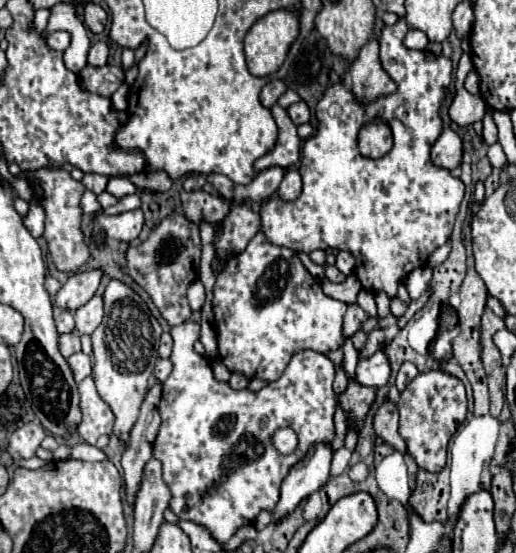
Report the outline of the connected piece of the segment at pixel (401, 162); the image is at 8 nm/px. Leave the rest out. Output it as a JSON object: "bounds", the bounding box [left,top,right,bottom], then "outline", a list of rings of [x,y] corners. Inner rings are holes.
{"bounds":[259,17,463,297],"outline":[[[401,17],[395,25],[385,27],[381,33],[381,65],[397,83],[397,91],[379,97],[369,105],[361,105],[353,97],[353,91],[343,85],[343,81],[327,87],[315,111],[315,117],[319,121],[317,135],[309,137],[303,145],[303,157],[299,167],[303,177],[301,195],[295,201],[271,197],[269,201],[261,203],[259,211],[261,229],[273,245],[289,247],[297,253],[307,255],[317,249],[349,251],[355,257],[355,275],[361,281],[363,289],[369,293],[385,291],[389,297],[395,297],[397,287],[405,281],[405,277],[413,269],[427,265],[431,253],[451,237],[451,229],[463,201],[463,181],[453,177],[447,169],[433,165],[433,161],[429,159],[429,149],[443,131],[439,111],[445,97],[449,95],[449,85],[453,81],[453,65],[449,57],[437,55],[433,59],[427,59],[425,51],[407,49],[403,45],[407,31],[407,21],[405,17]],[[377,115],[381,119],[387,119],[395,143],[385,157],[381,157],[379,161],[369,161],[355,149],[355,137],[363,121],[375,119]]]}

